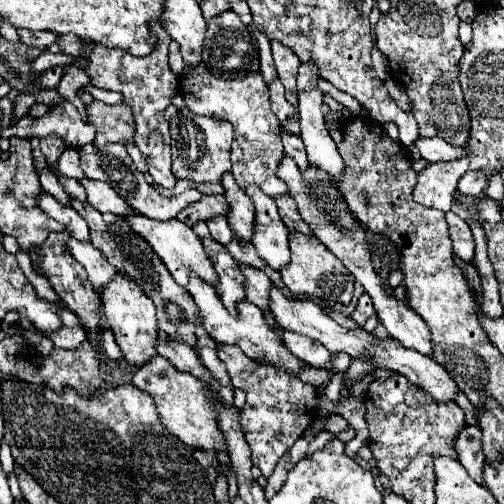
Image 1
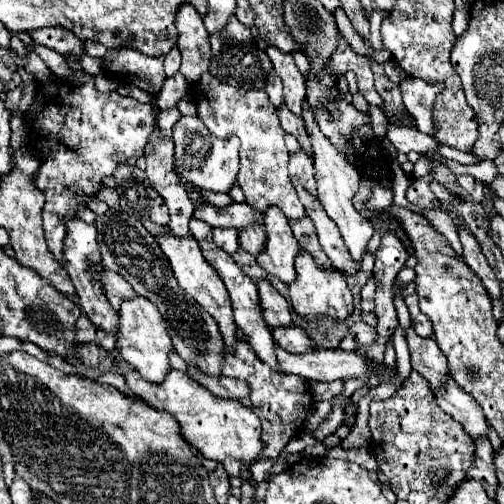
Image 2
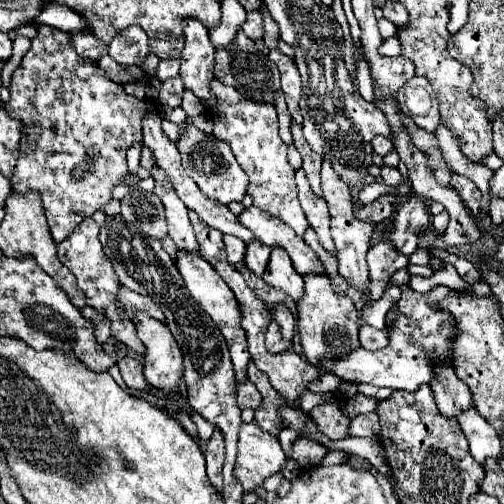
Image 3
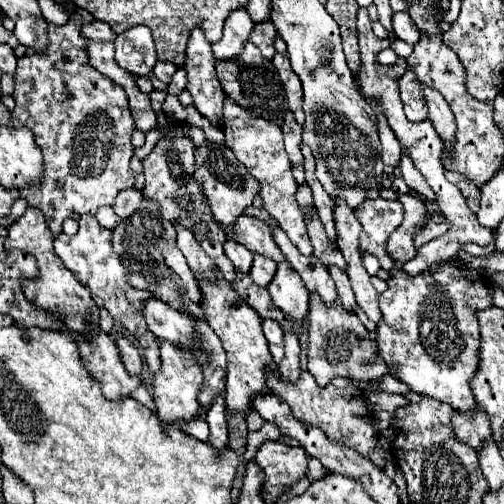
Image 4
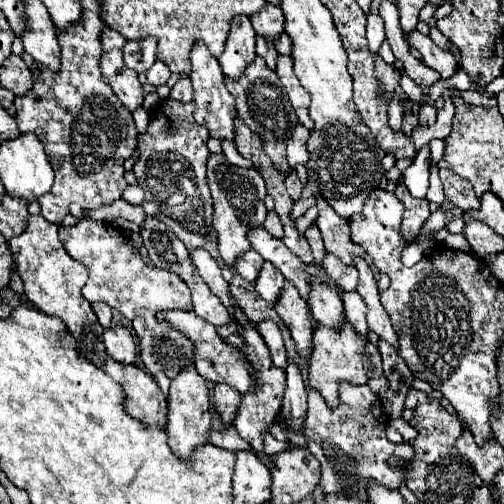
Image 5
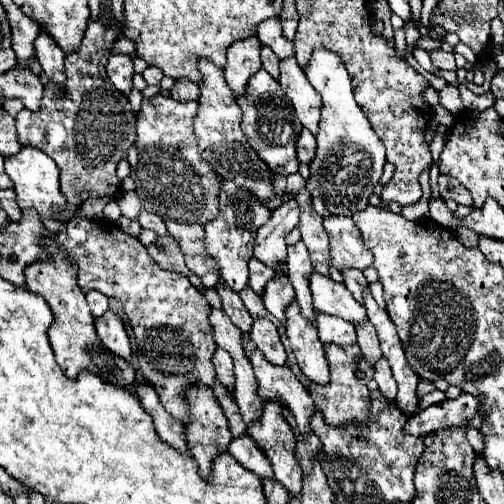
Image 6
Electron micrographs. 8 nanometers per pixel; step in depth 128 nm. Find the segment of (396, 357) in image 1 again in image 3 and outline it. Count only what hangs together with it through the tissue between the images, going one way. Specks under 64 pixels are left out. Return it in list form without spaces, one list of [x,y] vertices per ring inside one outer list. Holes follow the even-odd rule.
[[[468,412],[468,416],[460,416],[460,426],[470,442],[470,454],[478,464],[486,464],[488,458],[500,462],[502,460],[502,446],[492,426],[476,412]]]

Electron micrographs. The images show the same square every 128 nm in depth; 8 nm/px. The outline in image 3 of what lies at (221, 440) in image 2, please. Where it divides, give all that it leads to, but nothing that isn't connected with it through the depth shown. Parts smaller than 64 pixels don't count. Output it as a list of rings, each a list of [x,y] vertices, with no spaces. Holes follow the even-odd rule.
[[[124,356],[118,360],[118,368],[120,368],[120,374],[126,382],[128,388],[138,388],[138,390],[152,390],[150,384],[144,380],[144,374],[142,374],[142,362],[132,358],[132,356]],[[256,422],[242,424],[240,464],[236,464],[236,478],[242,482],[244,492],[262,488],[266,478],[282,472],[286,460],[286,452],[272,434],[264,432]]]

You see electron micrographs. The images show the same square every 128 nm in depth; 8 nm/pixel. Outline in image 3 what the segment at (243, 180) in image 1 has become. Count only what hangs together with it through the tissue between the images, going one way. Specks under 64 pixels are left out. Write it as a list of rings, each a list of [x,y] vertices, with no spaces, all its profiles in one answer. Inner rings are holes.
[[[218,80],[212,82],[212,92],[218,98],[218,106],[216,110],[212,110],[214,114],[210,116],[214,122],[214,136],[230,144],[232,154],[236,156],[242,170],[248,174],[248,194],[254,198],[254,206],[268,212],[270,216],[280,218],[296,232],[298,238],[302,238],[308,230],[308,220],[298,202],[294,170],[288,164],[286,146],[278,134],[278,118],[274,106],[246,100],[244,96],[240,96],[240,92],[232,92],[232,88],[220,84]]]

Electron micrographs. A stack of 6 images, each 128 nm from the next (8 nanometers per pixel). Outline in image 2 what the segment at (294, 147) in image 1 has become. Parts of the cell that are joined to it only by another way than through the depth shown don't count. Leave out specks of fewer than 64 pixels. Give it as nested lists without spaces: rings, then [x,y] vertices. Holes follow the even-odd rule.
[[[302,150],[298,154],[294,154],[294,156],[290,156],[288,170],[290,170],[290,176],[296,182],[300,182],[314,198],[318,198],[316,180],[314,180],[314,166],[312,166],[312,160],[308,160],[308,156]]]

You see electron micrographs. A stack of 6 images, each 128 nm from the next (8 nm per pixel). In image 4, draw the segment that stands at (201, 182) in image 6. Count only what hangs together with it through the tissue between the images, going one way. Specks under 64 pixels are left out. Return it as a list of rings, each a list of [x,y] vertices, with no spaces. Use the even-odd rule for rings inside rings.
[[[164,136],[164,138],[160,138],[156,148],[142,160],[144,176],[146,176],[146,186],[144,186],[142,194],[148,200],[158,204],[158,210],[168,218],[168,222],[172,222],[174,228],[178,228],[178,224],[180,224],[180,226],[188,228],[192,234],[196,234],[196,240],[200,242],[204,252],[214,260],[214,264],[220,268],[222,276],[228,282],[234,282],[236,270],[232,268],[232,262],[228,260],[228,256],[224,256],[224,248],[222,248],[224,242],[226,242],[224,240],[224,230],[216,224],[216,218],[212,216],[210,204],[208,204],[208,200],[204,196],[204,190],[198,184],[198,180],[194,178],[194,170],[196,170],[194,162],[196,162],[196,146],[188,136],[178,136],[178,138]],[[170,152],[174,152],[178,156],[180,168],[184,170],[184,176],[188,176],[188,178],[184,178],[184,184],[182,184],[180,178],[176,178],[172,174],[172,170],[168,170],[170,168],[170,158],[168,158]]]

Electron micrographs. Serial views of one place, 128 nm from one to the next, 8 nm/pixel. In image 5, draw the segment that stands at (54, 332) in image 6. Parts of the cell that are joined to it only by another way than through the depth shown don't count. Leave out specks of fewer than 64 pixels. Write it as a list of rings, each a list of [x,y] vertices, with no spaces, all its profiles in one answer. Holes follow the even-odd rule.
[[[30,216],[28,218],[28,228],[20,234],[20,236],[14,236],[10,242],[10,252],[16,260],[16,268],[20,268],[20,276],[24,280],[24,294],[28,298],[28,302],[32,302],[36,308],[40,308],[44,314],[48,316],[56,316],[64,322],[66,330],[74,336],[76,340],[76,350],[80,352],[82,358],[90,360],[94,366],[102,368],[104,366],[104,360],[106,360],[106,348],[102,344],[102,326],[96,318],[96,314],[92,312],[90,308],[90,302],[82,296],[82,286],[86,284],[88,280],[88,272],[84,268],[84,264],[80,264],[78,260],[72,260],[72,256],[68,256],[68,252],[64,250],[64,246],[60,244],[60,238],[58,238],[58,226],[56,224],[50,224],[48,220],[44,220],[42,216]]]

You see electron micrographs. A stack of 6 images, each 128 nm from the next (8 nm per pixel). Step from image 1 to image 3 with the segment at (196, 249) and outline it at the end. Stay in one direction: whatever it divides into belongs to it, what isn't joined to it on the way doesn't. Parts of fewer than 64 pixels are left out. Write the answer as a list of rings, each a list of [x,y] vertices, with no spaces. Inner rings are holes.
[[[178,252],[176,254],[176,266],[178,266],[178,270],[180,270],[180,274],[182,274],[184,282],[186,282],[186,288],[190,290],[190,296],[214,320],[214,324],[218,326],[218,330],[226,338],[226,344],[228,344],[230,356],[232,356],[232,364],[234,364],[234,372],[236,372],[236,384],[248,382],[246,370],[248,370],[248,364],[250,364],[252,356],[248,352],[248,342],[246,342],[246,334],[244,334],[244,328],[242,328],[242,308],[240,308],[240,302],[232,294],[228,284],[220,278],[216,268],[212,268],[212,264],[208,264],[202,256],[188,256],[184,252]]]

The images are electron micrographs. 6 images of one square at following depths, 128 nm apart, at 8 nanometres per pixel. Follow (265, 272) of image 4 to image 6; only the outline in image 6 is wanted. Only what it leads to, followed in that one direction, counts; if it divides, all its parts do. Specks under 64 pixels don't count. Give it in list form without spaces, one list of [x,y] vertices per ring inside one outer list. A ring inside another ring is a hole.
[[[276,274],[274,280],[268,282],[268,288],[264,290],[264,306],[266,310],[276,316],[280,324],[286,324],[286,308],[294,302],[294,288],[290,280],[284,274]]]

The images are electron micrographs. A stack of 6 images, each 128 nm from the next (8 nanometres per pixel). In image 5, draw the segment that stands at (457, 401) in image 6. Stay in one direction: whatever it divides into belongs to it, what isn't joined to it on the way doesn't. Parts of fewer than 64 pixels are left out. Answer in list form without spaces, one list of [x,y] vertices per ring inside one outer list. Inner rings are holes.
[[[404,418],[390,420],[388,424],[388,436],[392,442],[404,442],[404,440],[414,440],[416,438],[416,428],[410,426]]]

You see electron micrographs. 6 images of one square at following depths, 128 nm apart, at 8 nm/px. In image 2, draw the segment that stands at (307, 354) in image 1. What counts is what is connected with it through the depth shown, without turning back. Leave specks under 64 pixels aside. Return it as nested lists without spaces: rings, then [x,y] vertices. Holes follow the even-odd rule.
[[[298,326],[274,328],[272,330],[272,336],[274,336],[276,346],[280,346],[286,352],[300,354],[300,352],[310,352],[312,350],[312,344],[310,344],[306,332],[302,328],[298,328]]]

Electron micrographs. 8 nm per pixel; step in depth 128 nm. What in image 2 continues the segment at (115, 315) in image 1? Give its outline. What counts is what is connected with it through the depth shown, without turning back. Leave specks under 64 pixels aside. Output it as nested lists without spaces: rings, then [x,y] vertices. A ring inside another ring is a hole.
[[[136,296],[132,300],[126,300],[120,308],[120,330],[118,330],[118,350],[126,362],[130,362],[144,380],[162,384],[166,374],[170,372],[170,354],[174,352],[168,328],[156,310],[156,306],[144,298]]]

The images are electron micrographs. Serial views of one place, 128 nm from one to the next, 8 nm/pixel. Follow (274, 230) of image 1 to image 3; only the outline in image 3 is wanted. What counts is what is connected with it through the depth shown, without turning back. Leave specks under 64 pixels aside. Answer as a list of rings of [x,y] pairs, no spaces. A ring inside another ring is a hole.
[[[280,248],[272,250],[270,262],[268,262],[268,272],[262,278],[266,284],[282,290],[294,302],[302,300],[302,296],[304,296],[304,280],[302,280],[302,276],[296,276],[292,262],[288,260],[288,256],[284,256],[284,252],[280,252]]]

